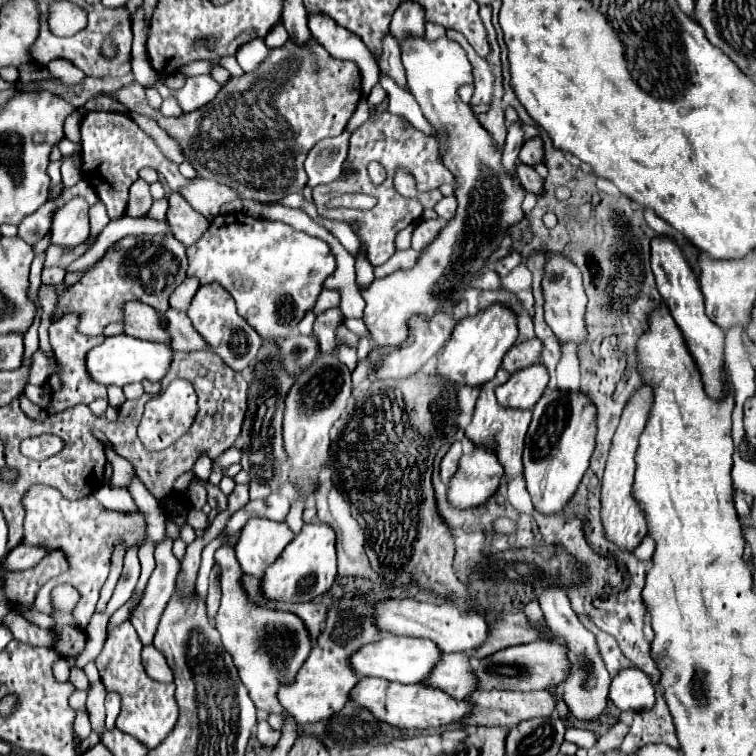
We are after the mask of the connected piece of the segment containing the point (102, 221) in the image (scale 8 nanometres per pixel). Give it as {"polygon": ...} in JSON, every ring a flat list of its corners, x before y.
{"polygon":[[98,201,89,209,90,237,96,241,104,227,110,222,106,208,101,201]]}

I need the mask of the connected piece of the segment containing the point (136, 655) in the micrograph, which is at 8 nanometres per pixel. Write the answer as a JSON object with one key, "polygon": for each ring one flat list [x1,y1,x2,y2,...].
{"polygon":[[130,621,106,631,106,641,102,653,96,657,96,667,108,691,114,691,122,699,120,715,116,717,116,727,134,739,142,741,146,747,158,747,178,719,178,705,174,699,174,683,158,683,150,679,140,661,142,643]]}

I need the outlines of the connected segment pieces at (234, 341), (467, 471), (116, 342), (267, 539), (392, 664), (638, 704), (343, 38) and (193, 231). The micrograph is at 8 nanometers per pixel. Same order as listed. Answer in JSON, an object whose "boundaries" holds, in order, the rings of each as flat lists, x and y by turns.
{"boundaries":[[[208,283,202,285,200,291,194,295,186,315,190,317,194,329,202,335,202,339,214,349,216,355,222,357,222,361,232,367,234,371,244,371,250,367,250,363,256,359,256,353,260,349,260,335,242,319,236,311,236,303,232,295,218,283]],[[474,447,472,453,462,455,460,459,460,467,456,471,456,475,452,477,452,481,448,483,448,499,456,509,468,509,468,507,476,507,486,503,500,487,502,483,502,463,498,463,498,457,494,455,494,451,490,451,488,447]],[[126,333,106,337,102,345,94,347,86,357,86,367,92,379,102,385,118,385,124,387,134,381,162,381,172,363,172,347,168,343,154,343,146,339,134,339]],[[250,519,240,531,236,557,246,575,262,577,266,567,278,559,282,549,294,539,286,523,270,519]],[[386,635,378,643,364,645,362,649,358,649,350,657,350,665,362,677,382,677,396,683,418,683,430,675,430,671,440,663,440,659,442,659,442,651,430,639]],[[630,667,612,679,610,699,620,711,640,713,656,705,656,689,644,671]],[[310,13,308,15,310,33,318,39,320,45,326,47,326,51,336,59,352,59,358,63,362,73,362,93,368,95,370,89,378,83,380,69,374,57,370,55,368,47,362,43,358,35,352,31,340,27,334,19,330,19,324,13]],[[172,193,168,197,168,213,166,213,166,221,170,223,170,229,174,233,174,237,190,247,208,227,208,219,204,215,200,215,198,211,194,211,188,201,180,195,180,193]]]}

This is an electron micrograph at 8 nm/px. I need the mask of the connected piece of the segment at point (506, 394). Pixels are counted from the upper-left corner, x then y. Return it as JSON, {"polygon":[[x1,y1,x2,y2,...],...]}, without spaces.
{"polygon":[[534,363,522,371,516,371,504,385,496,389,498,403,504,407,532,409,548,385,548,369,542,363]]}

